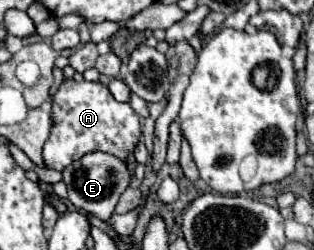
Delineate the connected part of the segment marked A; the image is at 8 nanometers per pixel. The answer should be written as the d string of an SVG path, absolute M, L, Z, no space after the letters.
M65 79L53 97L51 121L53 127L49 139L43 145L43 161L47 167L57 171L63 171L67 165L93 151L103 151L127 161L143 135L141 117L131 109L129 103L115 101L107 85L99 81L77 83Z

